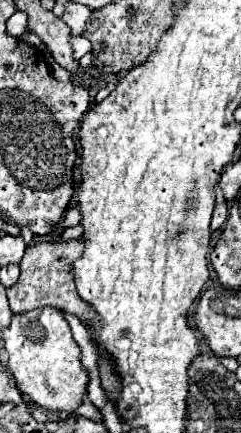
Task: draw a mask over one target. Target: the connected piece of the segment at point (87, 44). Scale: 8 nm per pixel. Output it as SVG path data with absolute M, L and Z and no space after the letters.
M72 36L70 43L72 44L72 48L74 50L74 58L76 58L76 60L80 60L85 54L92 52L91 42L85 37Z

